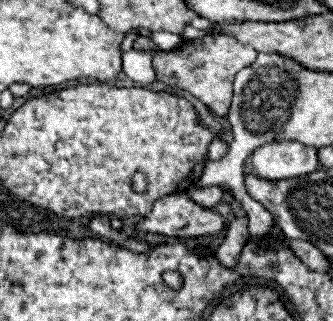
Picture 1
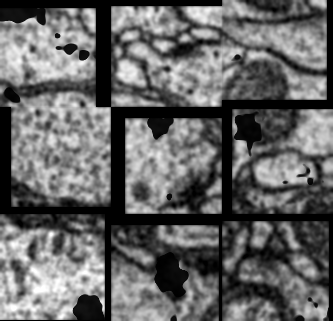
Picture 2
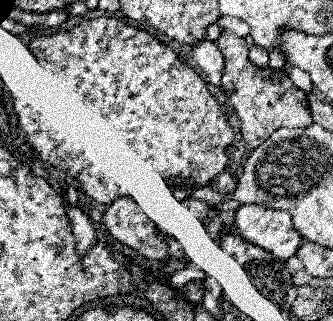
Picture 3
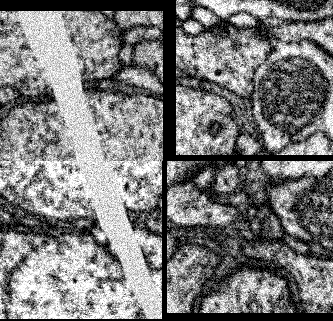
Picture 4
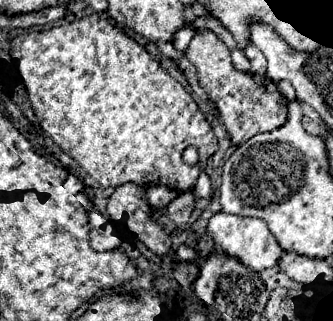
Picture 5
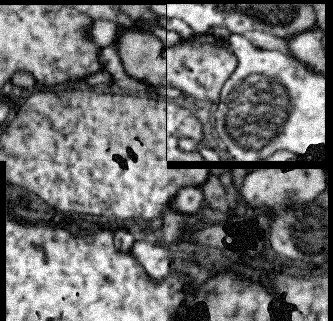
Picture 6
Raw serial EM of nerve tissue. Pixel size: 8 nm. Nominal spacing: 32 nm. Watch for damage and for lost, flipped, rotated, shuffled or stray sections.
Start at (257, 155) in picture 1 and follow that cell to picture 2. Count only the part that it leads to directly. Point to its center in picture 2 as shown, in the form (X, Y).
(273, 172)

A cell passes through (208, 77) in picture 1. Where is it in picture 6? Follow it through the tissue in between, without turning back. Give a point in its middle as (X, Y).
(198, 67)

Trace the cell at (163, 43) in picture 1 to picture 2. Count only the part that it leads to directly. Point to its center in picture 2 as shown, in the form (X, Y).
(164, 46)

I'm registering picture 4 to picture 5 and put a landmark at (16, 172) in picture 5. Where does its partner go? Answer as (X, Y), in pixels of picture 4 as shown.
(25, 267)

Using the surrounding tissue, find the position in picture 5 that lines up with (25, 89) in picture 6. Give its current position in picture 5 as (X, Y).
(94, 7)

